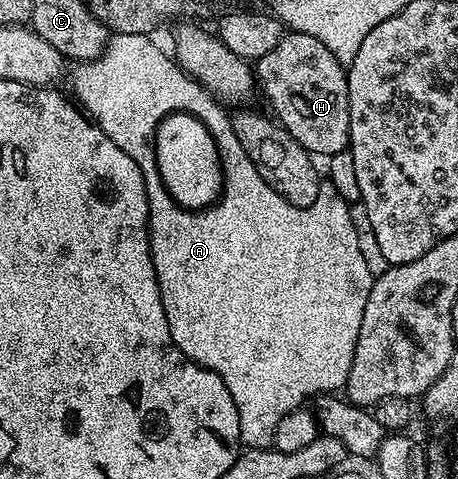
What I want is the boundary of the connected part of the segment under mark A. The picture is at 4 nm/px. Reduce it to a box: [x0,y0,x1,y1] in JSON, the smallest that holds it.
[73,35,375,449]

